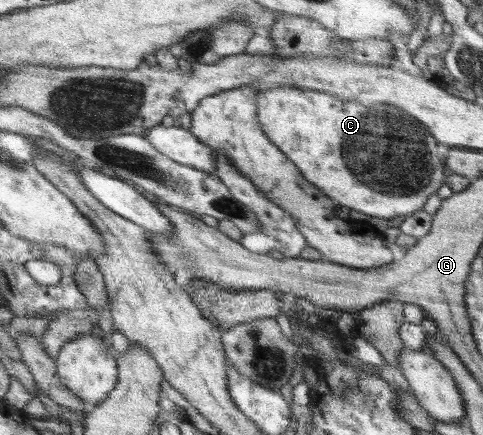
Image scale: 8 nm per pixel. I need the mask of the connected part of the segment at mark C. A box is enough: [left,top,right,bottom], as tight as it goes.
[258,85,445,216]

